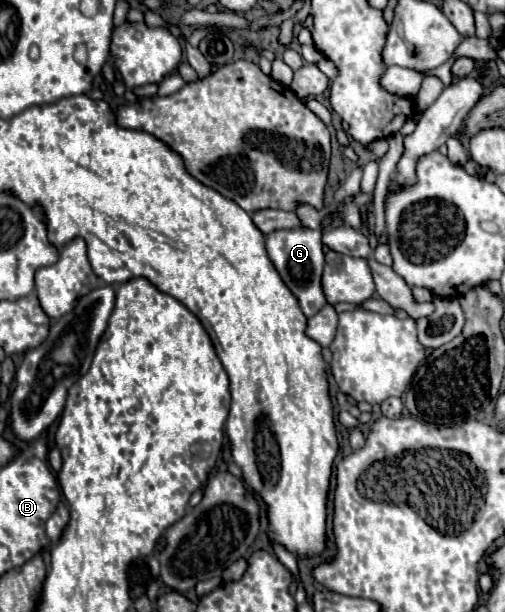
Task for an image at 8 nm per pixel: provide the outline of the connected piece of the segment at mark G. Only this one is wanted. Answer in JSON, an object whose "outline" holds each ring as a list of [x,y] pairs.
{"outline":[[[274,230],[266,236],[266,250],[276,266],[280,278],[290,288],[290,292],[298,298],[302,312],[310,318],[316,314],[324,304],[326,296],[322,292],[322,272],[324,272],[324,250],[320,242],[322,230],[300,232],[300,230]]]}

